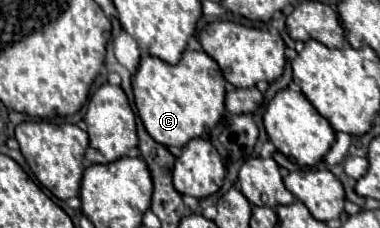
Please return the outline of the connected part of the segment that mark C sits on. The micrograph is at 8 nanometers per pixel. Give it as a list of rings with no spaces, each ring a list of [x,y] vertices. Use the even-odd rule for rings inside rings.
[[[184,51],[178,65],[168,65],[158,57],[144,55],[132,79],[134,104],[150,137],[166,147],[184,147],[196,137],[204,137],[224,115],[226,79],[218,63],[204,51]]]

